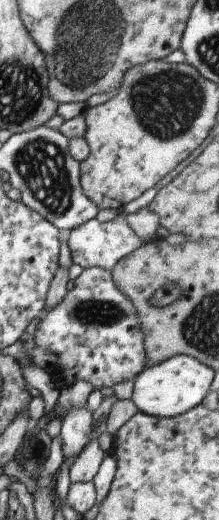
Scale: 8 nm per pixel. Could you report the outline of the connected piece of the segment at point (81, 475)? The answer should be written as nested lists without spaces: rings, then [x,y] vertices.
[[[91,439],[78,455],[72,460],[68,468],[68,479],[71,482],[91,482],[103,460],[105,451],[101,450],[99,443]]]

